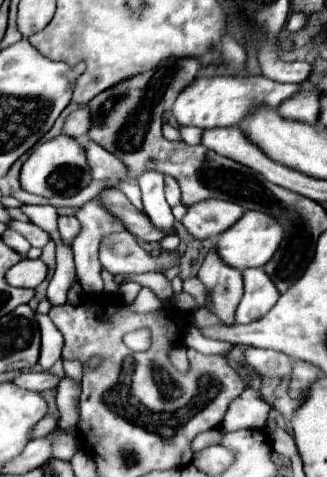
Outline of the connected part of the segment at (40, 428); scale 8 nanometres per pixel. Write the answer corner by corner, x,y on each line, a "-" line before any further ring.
43,417
43,419
35,425
35,429
33,429
33,433
31,433
31,439
37,439
37,437
43,437
45,433
49,433
49,429
55,425
55,419
57,419
57,417

